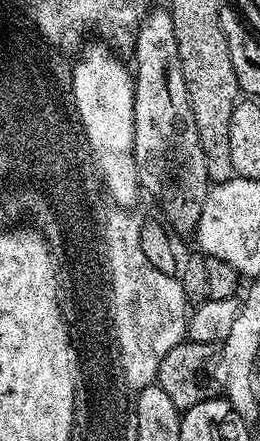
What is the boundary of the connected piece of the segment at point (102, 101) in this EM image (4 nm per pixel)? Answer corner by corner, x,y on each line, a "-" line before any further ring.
105,43
93,45
89,54
73,68
74,106
85,130
85,137
96,157
104,188
118,206
129,207
139,194
137,170
133,167
134,74

